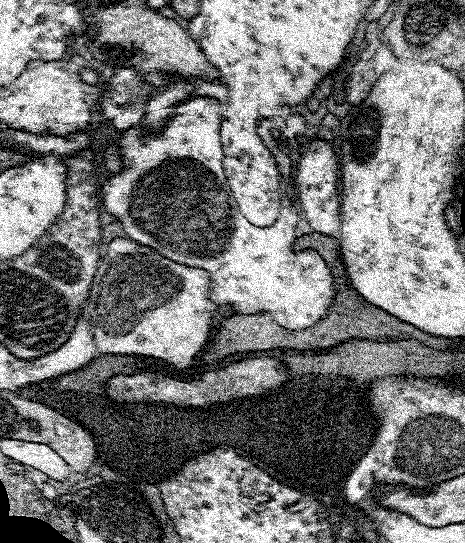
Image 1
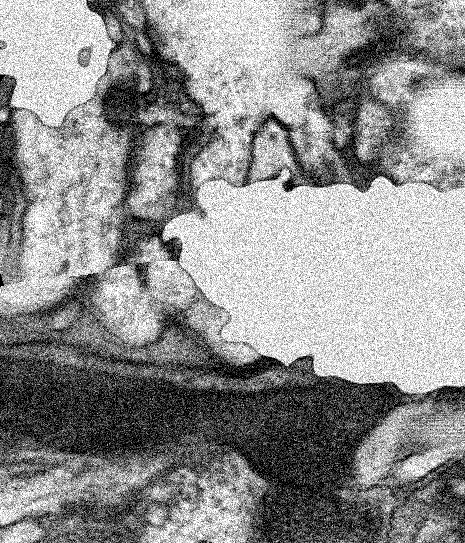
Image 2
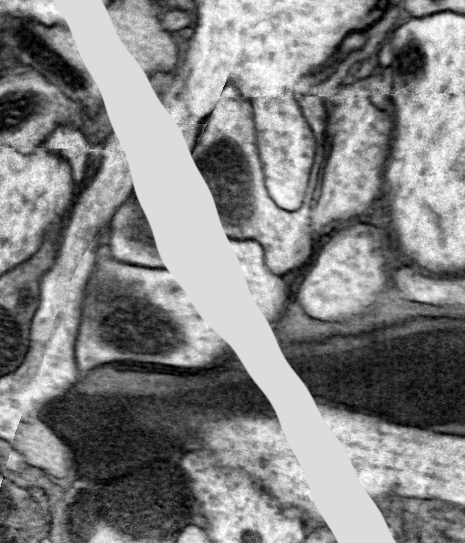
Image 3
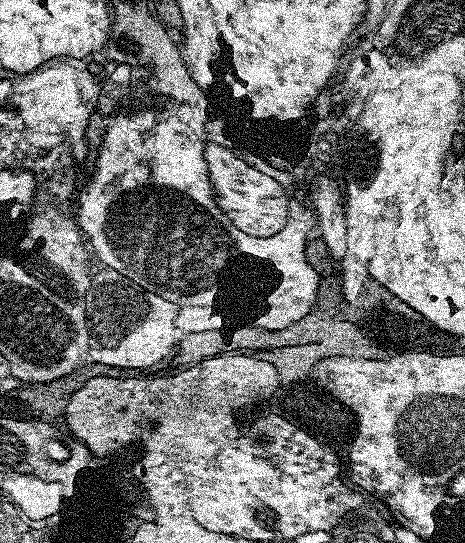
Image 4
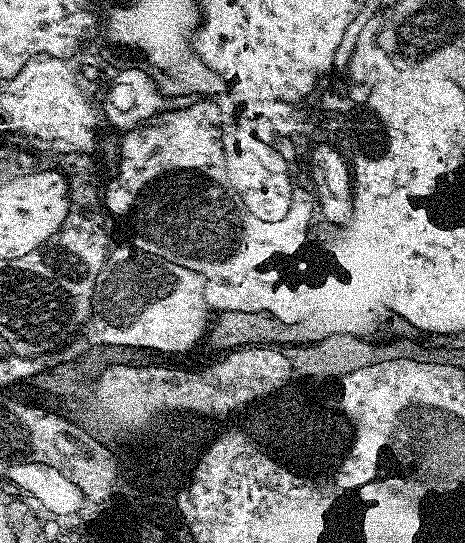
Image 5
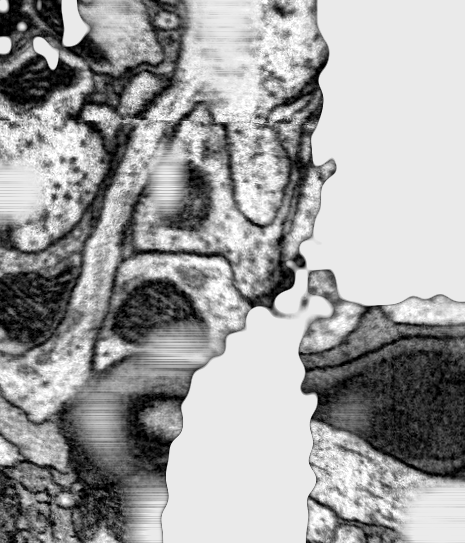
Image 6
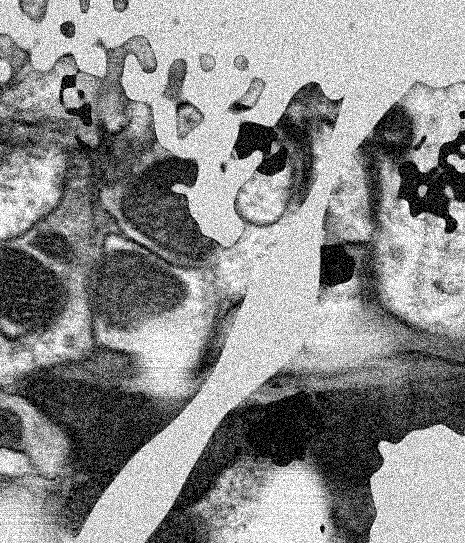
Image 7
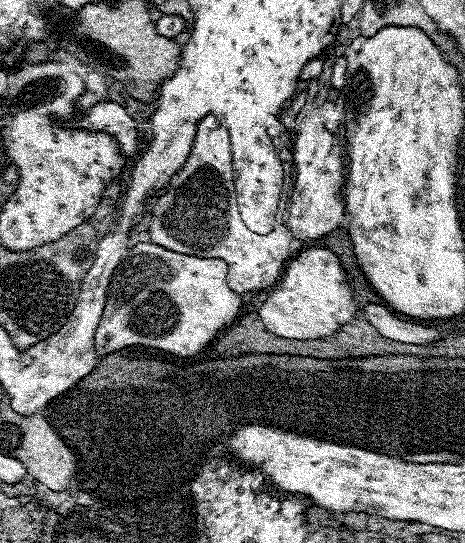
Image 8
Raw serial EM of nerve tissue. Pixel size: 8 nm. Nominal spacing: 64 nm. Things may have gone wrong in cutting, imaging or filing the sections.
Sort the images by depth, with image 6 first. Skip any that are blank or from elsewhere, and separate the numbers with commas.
6, 3, 8, 2, 7, 1, 5, 4

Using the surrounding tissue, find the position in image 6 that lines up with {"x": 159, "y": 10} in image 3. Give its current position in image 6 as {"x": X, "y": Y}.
{"x": 145, "y": 8}

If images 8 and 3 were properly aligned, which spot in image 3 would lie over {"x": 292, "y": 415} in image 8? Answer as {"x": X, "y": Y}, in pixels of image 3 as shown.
{"x": 329, "y": 396}

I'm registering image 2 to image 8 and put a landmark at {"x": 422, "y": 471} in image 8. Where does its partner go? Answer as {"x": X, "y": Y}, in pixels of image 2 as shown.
{"x": 28, "y": 468}

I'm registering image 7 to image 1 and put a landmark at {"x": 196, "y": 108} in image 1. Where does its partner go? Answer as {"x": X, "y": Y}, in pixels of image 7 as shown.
{"x": 183, "y": 112}

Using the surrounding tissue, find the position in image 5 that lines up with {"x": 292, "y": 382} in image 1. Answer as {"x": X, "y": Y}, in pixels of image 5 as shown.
{"x": 290, "y": 377}

